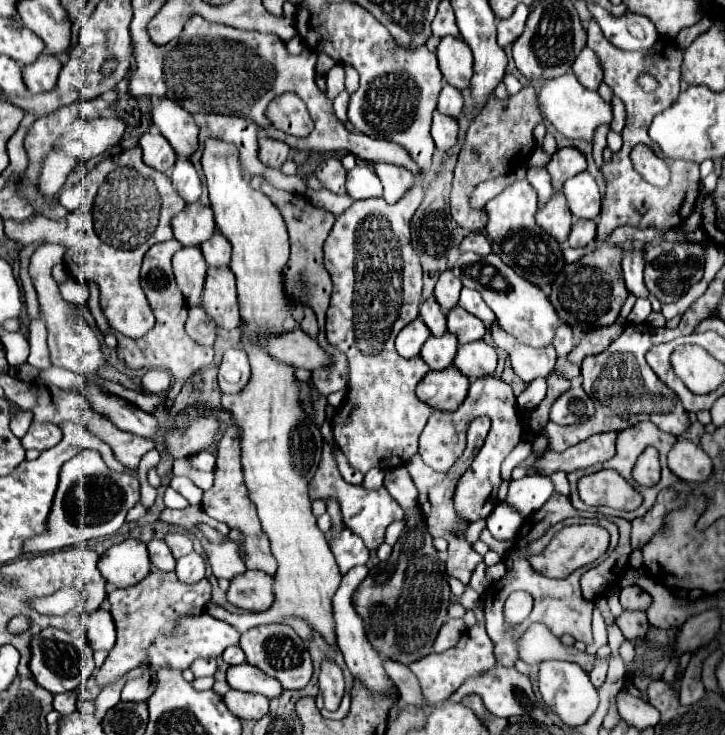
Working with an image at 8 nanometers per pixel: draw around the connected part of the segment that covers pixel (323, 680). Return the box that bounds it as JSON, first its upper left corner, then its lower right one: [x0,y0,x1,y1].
[319,660,345,710]

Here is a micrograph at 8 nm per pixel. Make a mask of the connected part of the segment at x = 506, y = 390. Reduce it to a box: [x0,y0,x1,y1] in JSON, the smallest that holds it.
[453,376,523,522]

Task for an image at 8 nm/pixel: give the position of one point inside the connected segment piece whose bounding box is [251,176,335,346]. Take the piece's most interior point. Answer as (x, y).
(306, 278)

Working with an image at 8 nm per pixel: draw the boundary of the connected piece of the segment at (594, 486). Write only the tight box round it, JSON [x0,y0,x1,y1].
[579,470,641,510]

